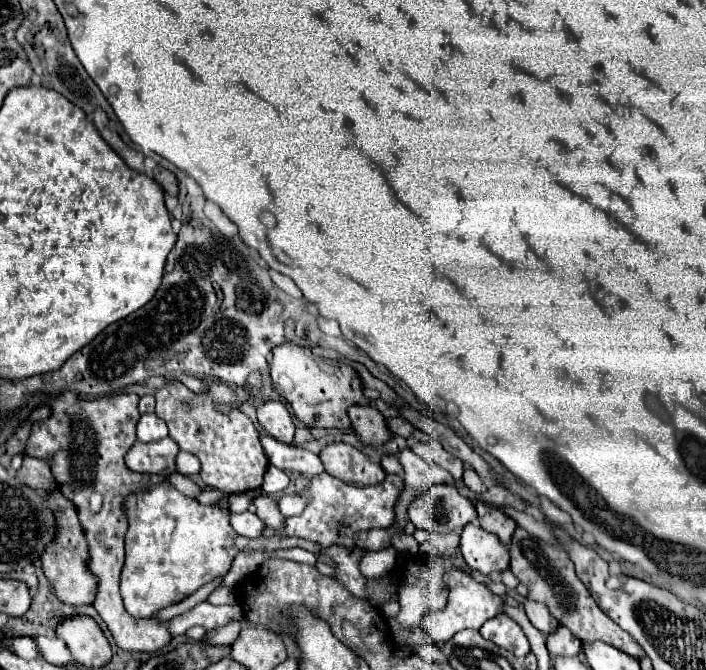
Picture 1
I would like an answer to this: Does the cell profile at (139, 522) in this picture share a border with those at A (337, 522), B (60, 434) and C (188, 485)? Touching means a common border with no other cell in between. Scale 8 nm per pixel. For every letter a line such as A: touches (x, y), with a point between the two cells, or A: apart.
A: touches (282, 537)
B: touches (124, 551)
C: touches (179, 490)

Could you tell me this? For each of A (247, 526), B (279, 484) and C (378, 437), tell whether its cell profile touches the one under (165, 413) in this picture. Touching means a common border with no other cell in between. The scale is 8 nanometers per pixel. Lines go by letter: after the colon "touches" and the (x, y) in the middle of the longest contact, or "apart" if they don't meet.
A: apart
B: touches (263, 475)
C: apart

